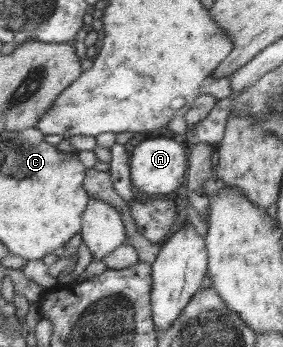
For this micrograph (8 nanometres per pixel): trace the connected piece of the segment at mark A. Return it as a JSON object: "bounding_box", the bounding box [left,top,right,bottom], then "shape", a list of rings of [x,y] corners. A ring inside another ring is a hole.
{"bounding_box":[128,135,186,195],"shape":[[[149,135],[148,138],[140,141],[133,148],[128,163],[129,179],[134,192],[146,195],[175,195],[184,181],[184,170],[186,170],[184,152],[186,151],[185,144],[162,136]]]}

